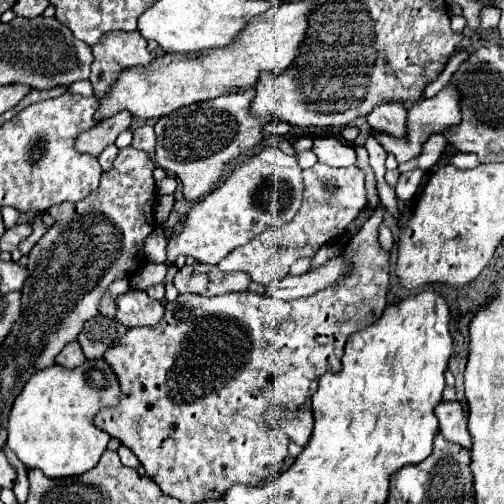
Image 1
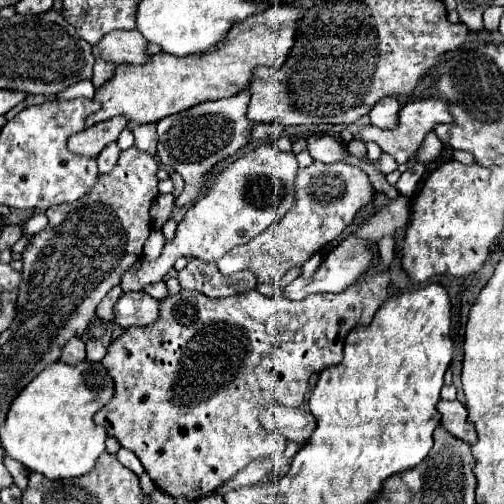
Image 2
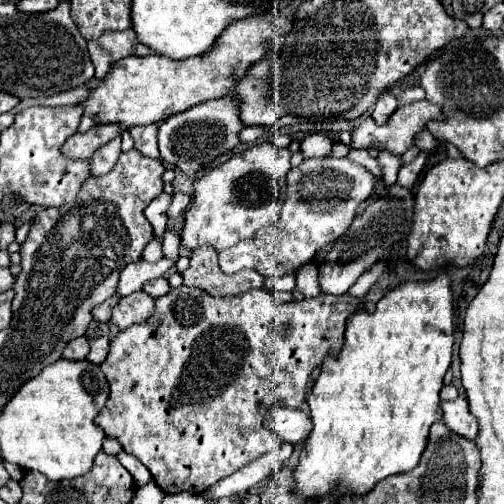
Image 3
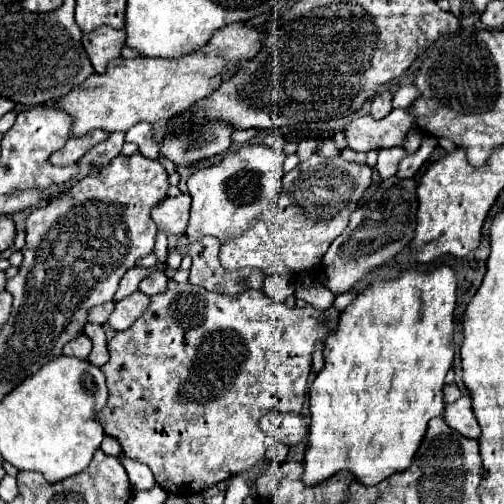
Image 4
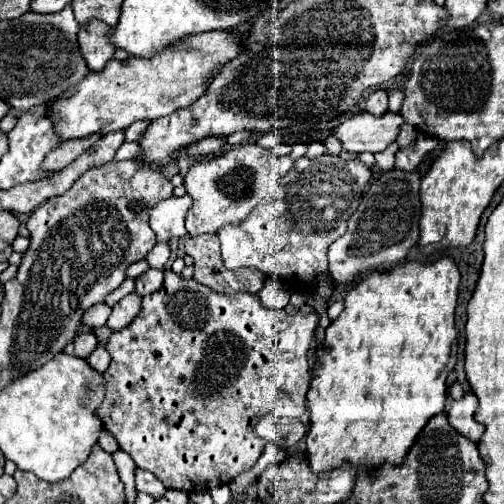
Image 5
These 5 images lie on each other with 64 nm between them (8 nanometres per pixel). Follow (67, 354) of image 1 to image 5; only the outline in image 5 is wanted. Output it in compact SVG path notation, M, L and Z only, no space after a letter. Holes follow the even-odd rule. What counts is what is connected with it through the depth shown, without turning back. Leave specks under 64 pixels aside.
M86 330L86 332L78 334L72 342L68 342L66 348L64 348L64 352L72 354L72 356L78 356L78 358L86 358L96 346L98 346L96 334L92 330Z

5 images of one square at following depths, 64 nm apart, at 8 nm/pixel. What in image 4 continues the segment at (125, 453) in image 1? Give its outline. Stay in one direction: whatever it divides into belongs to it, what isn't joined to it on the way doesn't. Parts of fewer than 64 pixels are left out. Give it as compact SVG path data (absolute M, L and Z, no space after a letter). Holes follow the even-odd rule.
M124 458L124 468L130 476L130 484L132 484L134 490L150 490L150 488L156 486L156 480L154 480L152 472L144 464L140 464L136 460L130 460L130 458Z

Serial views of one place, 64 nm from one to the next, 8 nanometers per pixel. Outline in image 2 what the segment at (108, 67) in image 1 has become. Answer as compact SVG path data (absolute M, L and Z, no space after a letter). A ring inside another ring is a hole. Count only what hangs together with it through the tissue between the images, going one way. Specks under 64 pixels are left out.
M114 30L106 34L98 44L92 46L92 54L96 58L92 84L102 86L116 70L118 64L142 64L148 60L146 56L148 42L136 30Z

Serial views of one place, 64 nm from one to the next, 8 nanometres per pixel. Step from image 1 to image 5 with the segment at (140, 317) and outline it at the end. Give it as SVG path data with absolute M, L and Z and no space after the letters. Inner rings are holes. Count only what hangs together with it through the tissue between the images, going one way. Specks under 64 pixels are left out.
M134 292L128 294L128 296L124 296L112 308L112 314L110 314L106 326L110 330L122 330L122 328L126 328L134 320L134 316L140 312L140 302L142 302L142 298L138 294L134 294Z

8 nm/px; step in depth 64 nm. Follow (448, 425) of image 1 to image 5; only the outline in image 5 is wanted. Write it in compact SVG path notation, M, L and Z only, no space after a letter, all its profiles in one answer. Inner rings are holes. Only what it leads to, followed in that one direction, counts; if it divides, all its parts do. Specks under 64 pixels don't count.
M468 392L468 394L464 394L464 398L456 400L450 406L448 420L462 436L466 436L468 440L478 444L484 434L484 424L476 422L476 418L474 418L476 408L478 408L478 398L472 392Z

